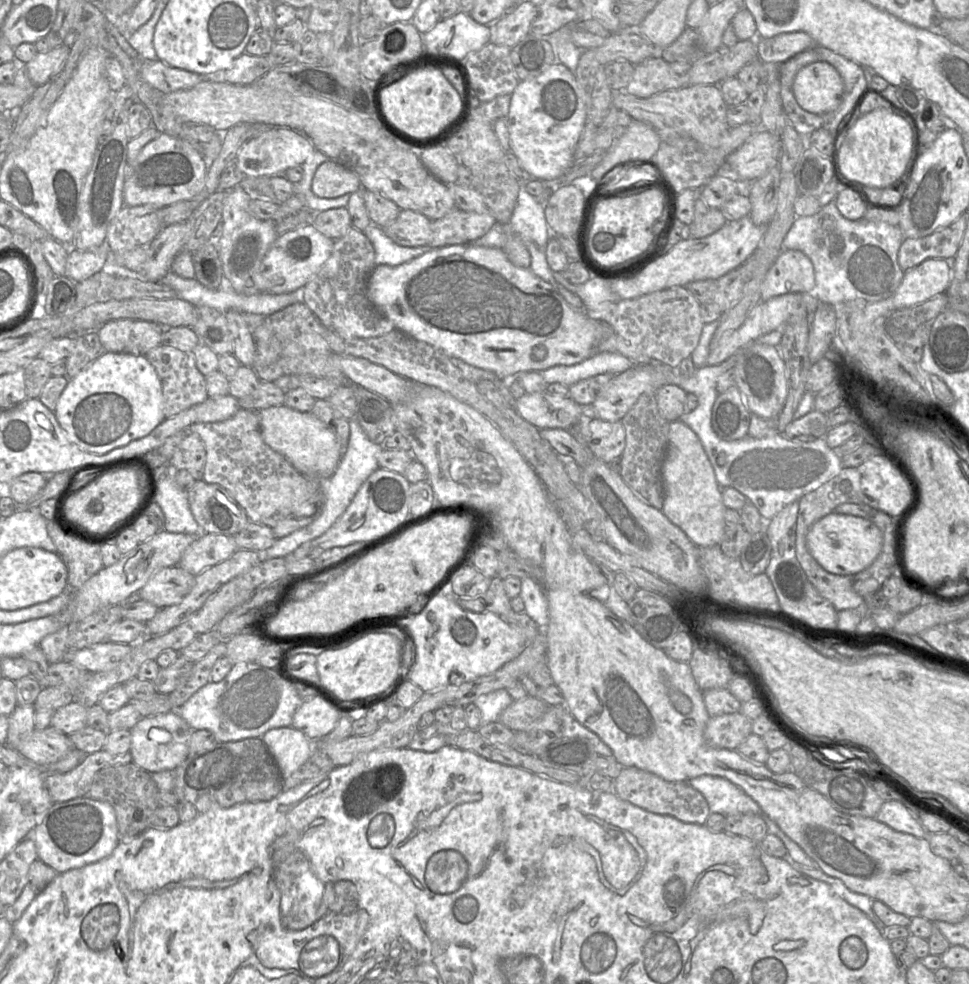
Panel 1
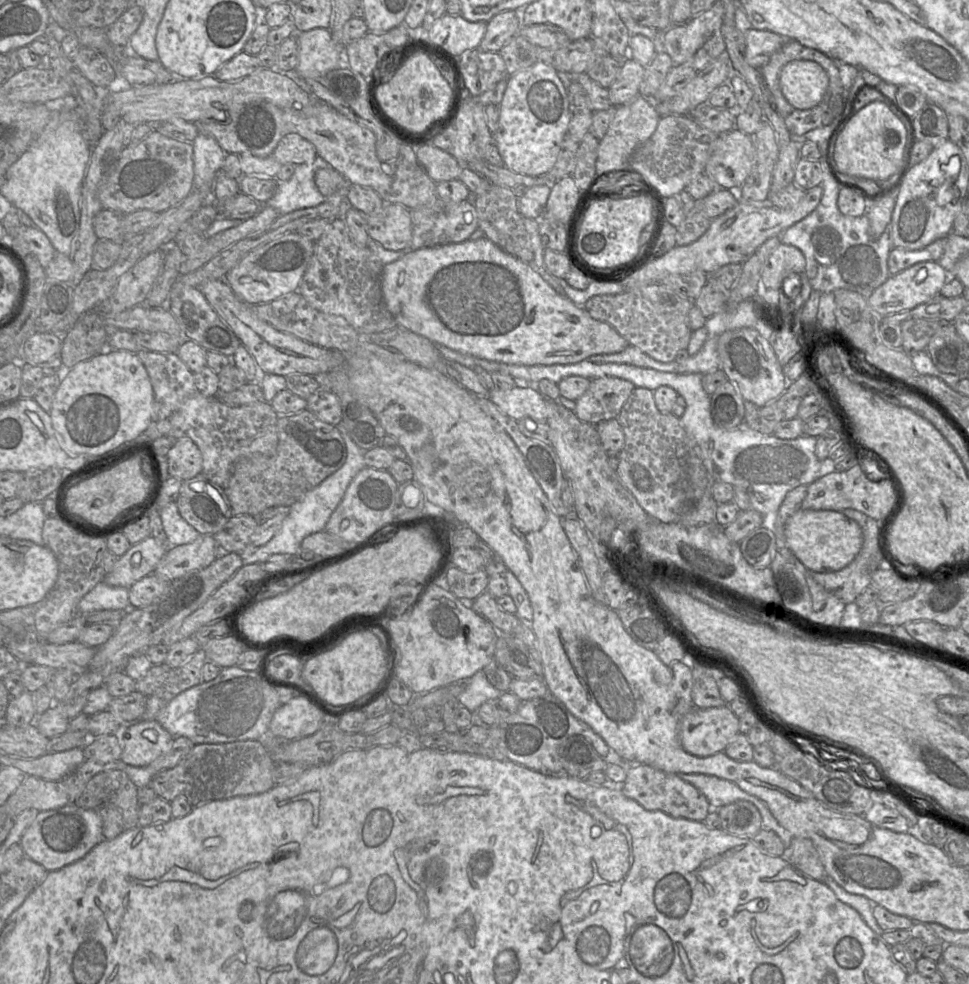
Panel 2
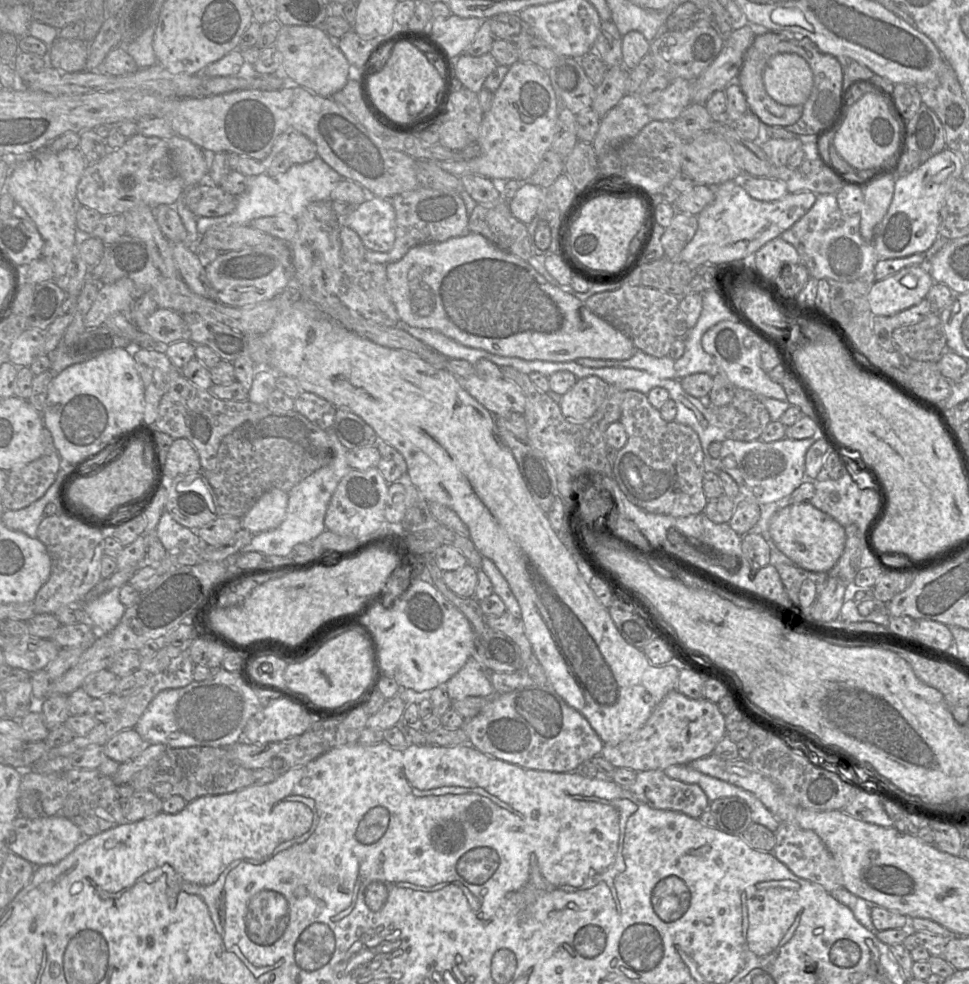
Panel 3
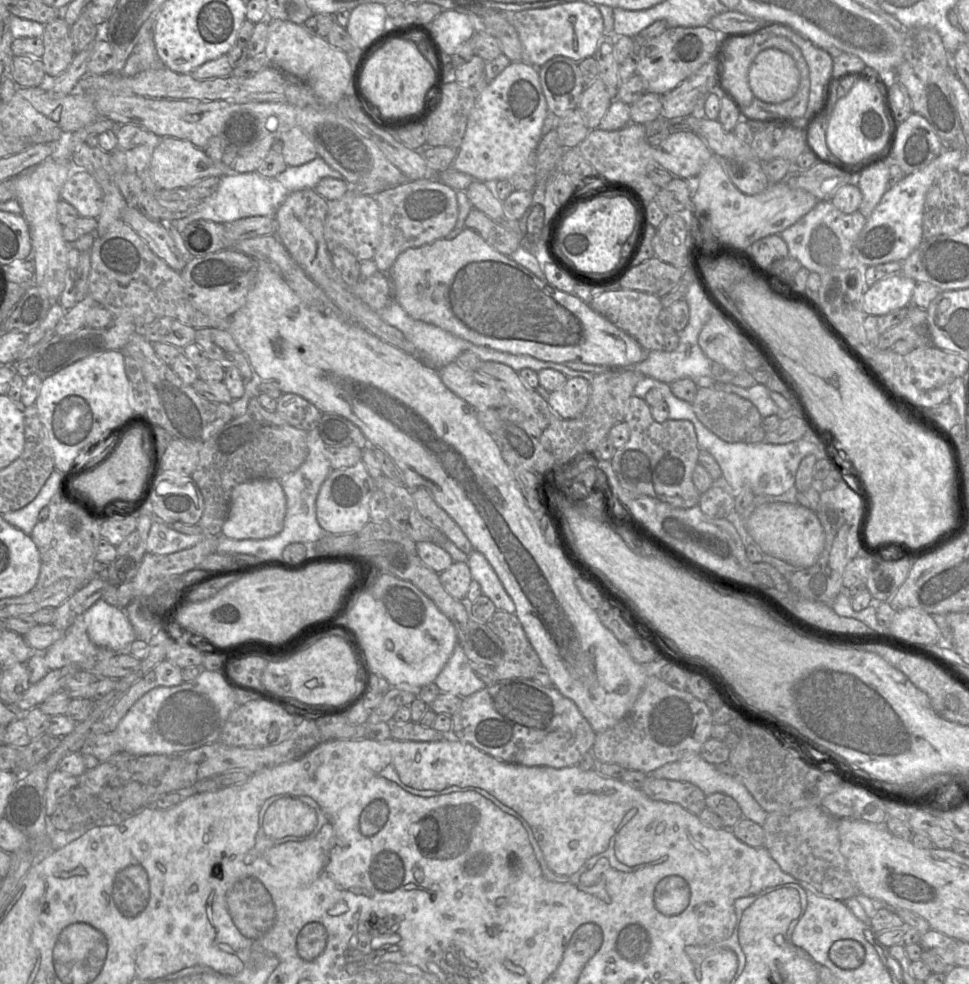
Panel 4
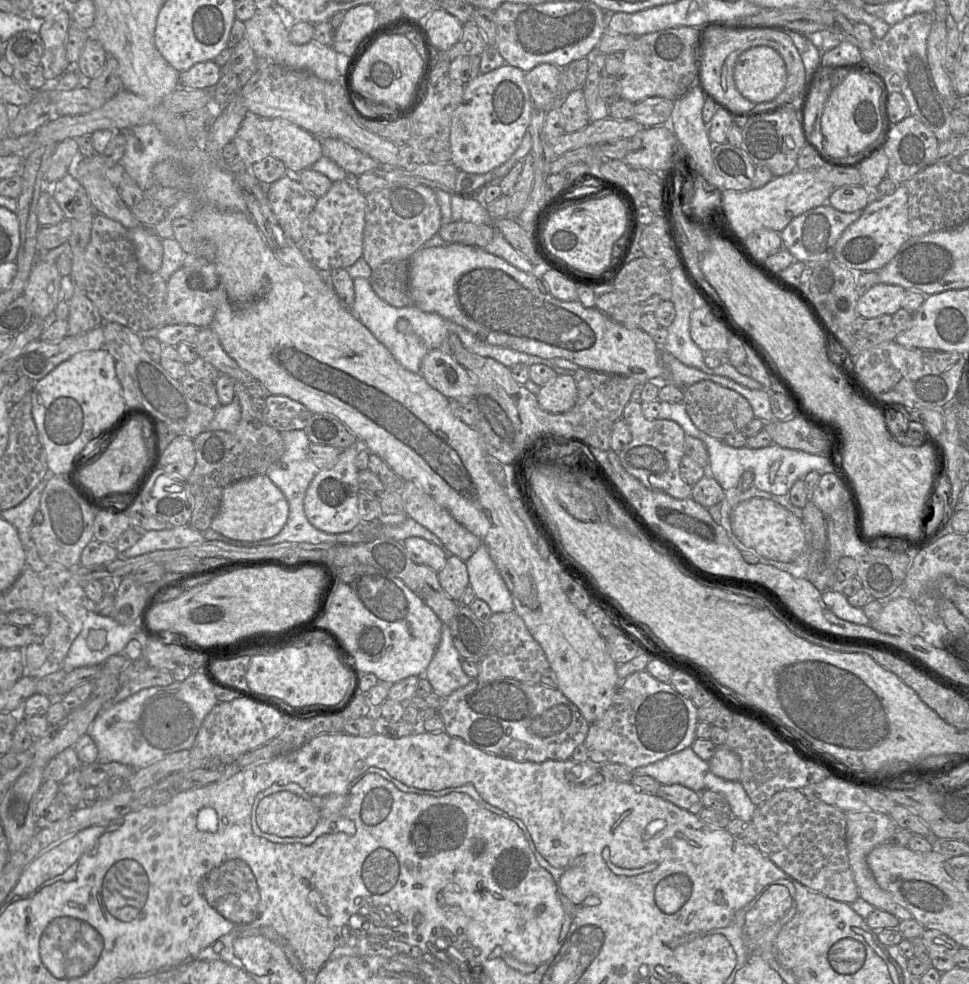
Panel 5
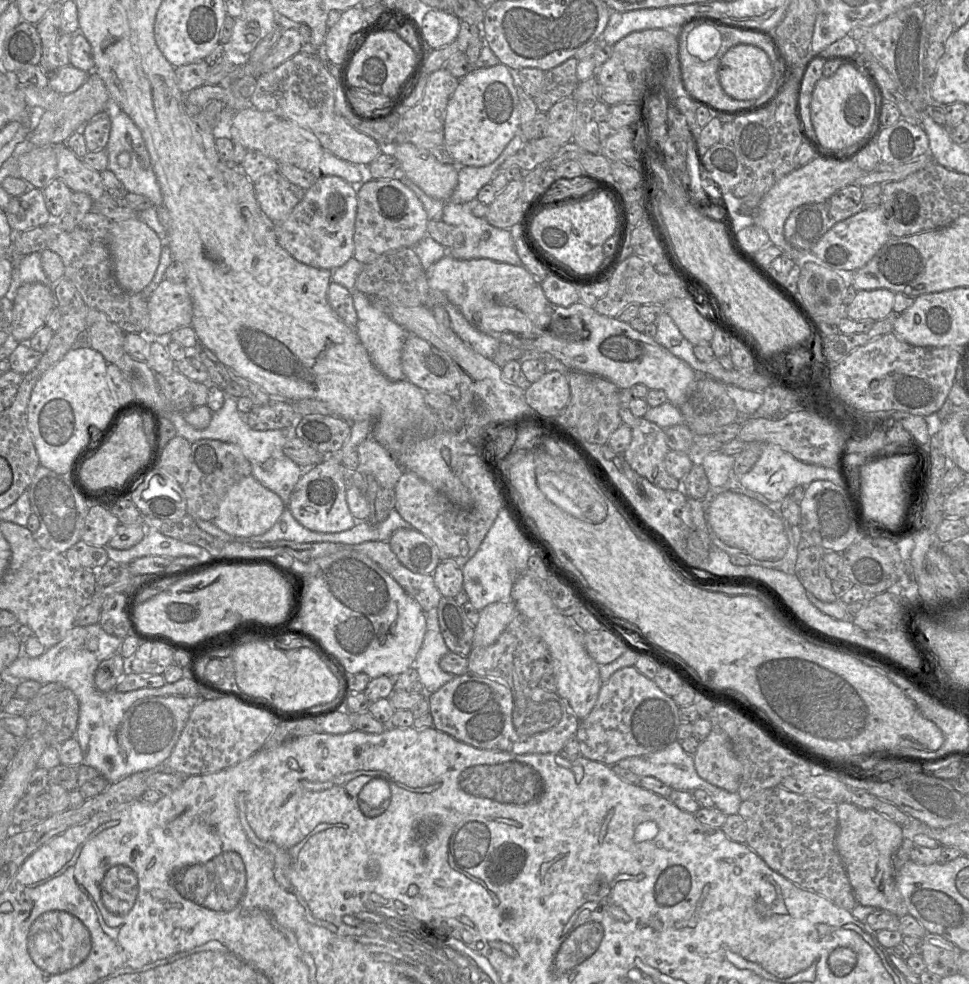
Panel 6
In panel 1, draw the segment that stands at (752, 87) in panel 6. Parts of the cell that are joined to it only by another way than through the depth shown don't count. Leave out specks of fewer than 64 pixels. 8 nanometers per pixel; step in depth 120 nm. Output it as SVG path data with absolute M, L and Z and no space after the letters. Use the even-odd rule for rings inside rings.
M817 61L797 72L792 90L802 109L813 114L826 114L841 104L844 83L831 64Z

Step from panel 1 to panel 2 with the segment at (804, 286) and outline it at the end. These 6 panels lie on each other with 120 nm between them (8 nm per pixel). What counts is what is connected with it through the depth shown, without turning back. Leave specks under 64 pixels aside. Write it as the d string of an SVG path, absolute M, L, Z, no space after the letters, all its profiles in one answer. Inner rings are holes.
M781 244L770 254L761 276L762 289L777 289L789 273L805 273L806 260L797 247Z

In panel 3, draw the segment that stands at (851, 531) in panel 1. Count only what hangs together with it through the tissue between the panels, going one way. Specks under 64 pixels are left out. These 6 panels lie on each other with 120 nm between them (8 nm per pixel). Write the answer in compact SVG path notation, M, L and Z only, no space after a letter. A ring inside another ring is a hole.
M810 502L789 505L771 519L769 534L778 550L795 565L811 572L828 572L841 557L845 543L845 528Z

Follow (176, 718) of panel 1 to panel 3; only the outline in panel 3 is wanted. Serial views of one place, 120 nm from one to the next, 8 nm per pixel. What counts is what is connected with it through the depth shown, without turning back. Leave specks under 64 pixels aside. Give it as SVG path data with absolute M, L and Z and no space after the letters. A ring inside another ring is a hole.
M131 728L114 735L103 748L108 758L123 763L139 755L148 745L138 732Z

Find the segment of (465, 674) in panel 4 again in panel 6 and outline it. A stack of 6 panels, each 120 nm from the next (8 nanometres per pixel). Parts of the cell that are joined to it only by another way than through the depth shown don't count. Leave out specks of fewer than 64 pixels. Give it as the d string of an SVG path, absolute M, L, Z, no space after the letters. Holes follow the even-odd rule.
M437 609L425 612L426 632L422 646L416 656L414 667L419 680L425 686L426 694L433 694L440 687L451 681L455 675L445 672L440 667L441 658L449 652L442 636Z

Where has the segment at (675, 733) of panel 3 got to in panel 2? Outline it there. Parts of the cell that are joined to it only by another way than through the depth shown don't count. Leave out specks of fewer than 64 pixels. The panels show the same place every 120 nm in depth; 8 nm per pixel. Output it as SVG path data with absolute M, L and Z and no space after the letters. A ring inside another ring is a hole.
M727 704L699 709L694 707L680 722L683 749L699 757L723 752L739 733L739 717Z

